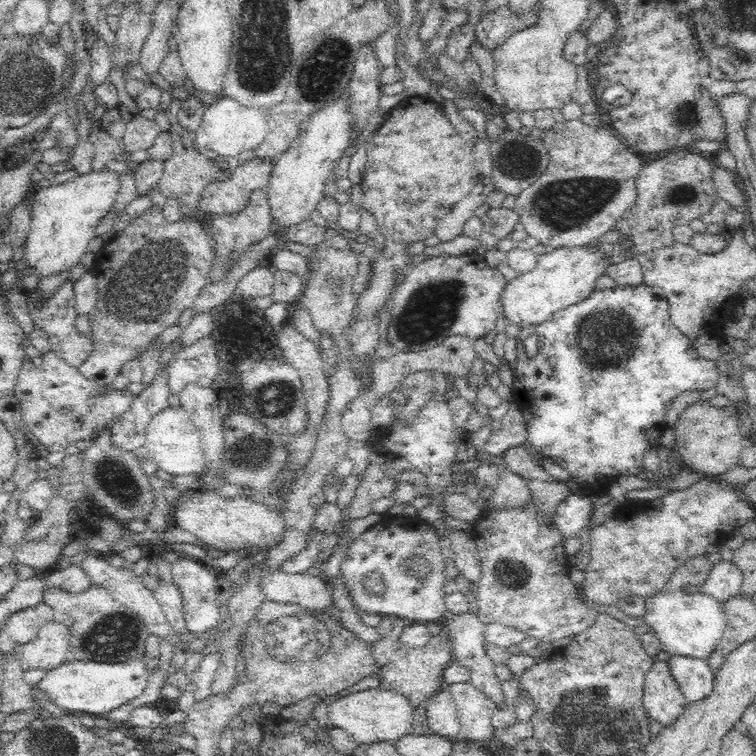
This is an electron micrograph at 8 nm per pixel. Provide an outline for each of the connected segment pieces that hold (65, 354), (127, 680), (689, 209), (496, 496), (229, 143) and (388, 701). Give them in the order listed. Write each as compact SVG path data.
M72 280L62 283L49 299L40 299L36 288L25 290L26 304L29 306L29 314L33 324L39 326L46 334L50 344L50 351L57 354L66 364L78 368L92 352L94 341L89 335L82 335L74 325L77 316L75 309L75 284Z
M142 656L128 659L126 662L66 661L60 667L46 672L42 681L36 686L47 694L49 699L73 714L88 712L93 717L104 715L129 700L140 696L148 686L152 670L148 670L150 657Z
M673 150L664 158L646 161L635 178L638 198L614 223L613 230L632 241L629 256L635 257L643 252L660 250L674 244L672 228L688 225L691 220L698 220L701 215L712 210L719 197L711 177L709 154L692 154L689 150Z
M489 456L490 462L499 469L499 483L491 497L486 500L483 512L509 509L510 507L527 507L532 500L528 480L524 480L504 463L503 457Z
M223 96L205 108L202 121L195 132L198 148L211 150L219 156L238 157L244 151L256 150L269 134L267 115L264 110L244 106L233 98Z
M370 688L330 699L327 715L330 727L344 729L358 744L372 746L380 741L396 744L403 736L413 734L412 705L406 696L393 691Z

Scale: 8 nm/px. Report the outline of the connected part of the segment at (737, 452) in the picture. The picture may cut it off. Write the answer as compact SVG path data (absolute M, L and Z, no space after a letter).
M708 401L688 405L672 427L676 442L675 455L682 467L700 476L715 477L739 464L739 458L747 441L738 431L738 416L732 409L710 406Z

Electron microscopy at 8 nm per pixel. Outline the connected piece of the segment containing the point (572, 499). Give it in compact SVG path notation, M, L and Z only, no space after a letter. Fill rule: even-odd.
M572 493L556 507L554 523L565 538L578 536L578 532L587 526L595 505L589 496Z

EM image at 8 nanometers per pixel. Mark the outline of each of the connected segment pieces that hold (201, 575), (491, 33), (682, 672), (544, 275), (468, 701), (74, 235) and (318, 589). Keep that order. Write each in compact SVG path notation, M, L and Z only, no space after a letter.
M181 555L171 566L172 581L178 585L184 600L184 615L186 629L189 637L197 637L206 631L210 631L216 624L221 622L221 616L216 601L224 597L224 593L219 588L219 573L206 564L194 558Z
M507 3L492 10L490 14L482 15L475 25L475 41L482 44L486 50L494 50L502 46L509 36L535 25L540 12L530 10L522 14L514 14Z
M674 656L666 662L676 683L680 686L688 703L708 698L713 690L715 675L702 659Z
M618 244L549 249L547 253L539 255L537 266L531 272L520 274L502 289L502 316L523 328L542 324L560 309L582 302L596 289L596 279L606 275L611 264L608 258L616 255L617 247Z
M469 682L452 684L447 688L459 712L459 739L491 744L495 730L491 723L494 710L491 699Z
M104 169L101 171L92 171L88 174L77 175L73 179L67 180L58 186L49 188L37 188L33 194L34 204L32 206L31 229L25 243L23 259L29 269L26 275L39 276L39 278L48 278L52 274L60 274L74 269L80 257L86 251L87 244L93 238L93 230L100 222L101 218L112 210L115 200L120 190L120 175L118 172Z
M282 569L266 573L261 578L265 600L300 605L313 613L326 613L335 601L330 584L310 573L288 574Z

